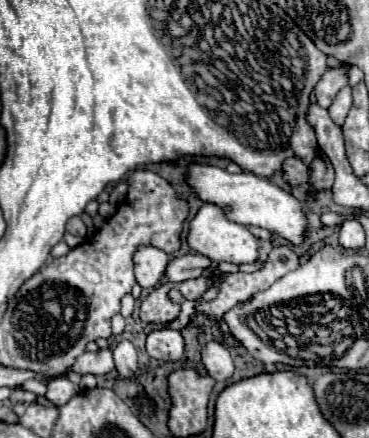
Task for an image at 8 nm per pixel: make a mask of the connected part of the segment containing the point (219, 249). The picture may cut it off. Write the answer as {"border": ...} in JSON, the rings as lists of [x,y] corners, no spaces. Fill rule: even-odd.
{"border":[[[203,204],[201,210],[195,214],[189,226],[189,236],[187,236],[189,248],[211,258],[213,262],[233,262],[233,264],[243,264],[243,262],[257,262],[259,260],[259,240],[241,224],[231,222],[223,208],[217,204]]]}

